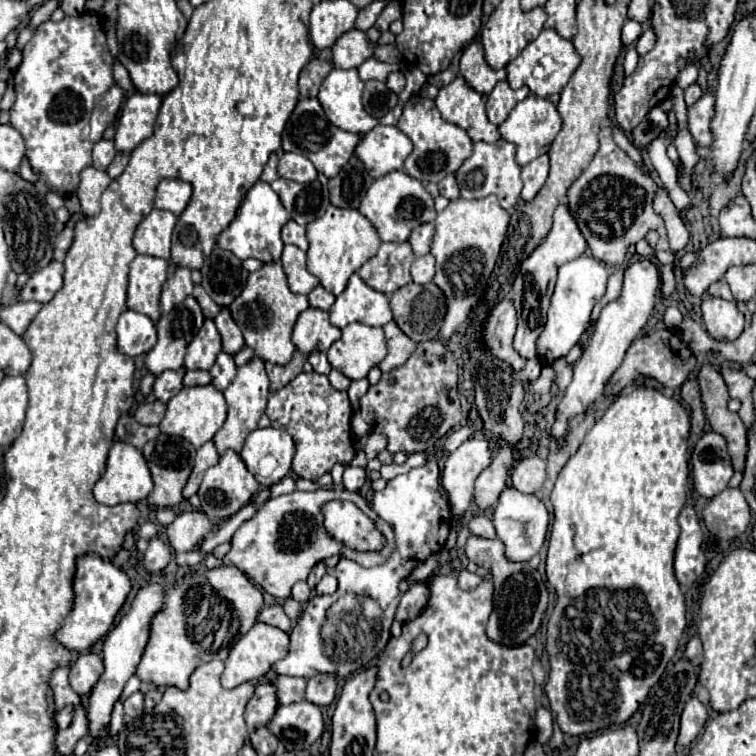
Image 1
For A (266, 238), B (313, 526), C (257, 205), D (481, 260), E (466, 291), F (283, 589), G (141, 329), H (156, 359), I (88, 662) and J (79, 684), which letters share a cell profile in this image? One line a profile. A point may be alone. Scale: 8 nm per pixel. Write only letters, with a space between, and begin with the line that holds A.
A C
B F
D E
G
H
I J

